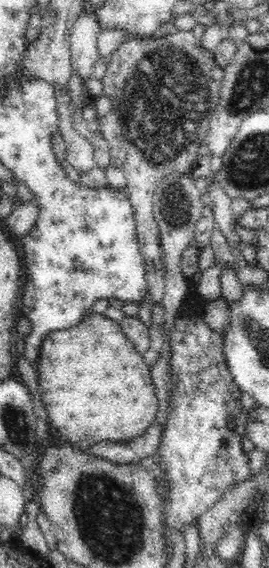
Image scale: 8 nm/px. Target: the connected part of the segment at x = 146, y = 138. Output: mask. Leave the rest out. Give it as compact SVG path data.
M196 22L190 31L174 30L165 37L128 36L111 54L101 78L102 95L111 99L113 108L100 121L100 133L111 146L111 165L121 169L126 176L125 189L133 207L140 254L148 265L157 269L164 269L159 228L153 218L153 194L157 183L173 173L192 173L198 162L199 147L207 136L212 111L220 100L224 68L219 67L212 52L202 46L206 28Z

